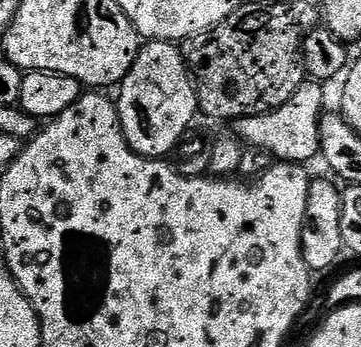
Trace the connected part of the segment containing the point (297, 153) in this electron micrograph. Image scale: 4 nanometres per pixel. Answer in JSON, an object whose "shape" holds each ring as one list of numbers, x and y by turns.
{"shape":[[315,80,304,81,298,92,294,92,294,96,290,96,290,100,282,104,282,108,239,119,235,123,235,137,251,148,262,148,270,152,273,159,308,164,312,157,315,159,320,153,320,118,326,108,324,90,325,87]]}

